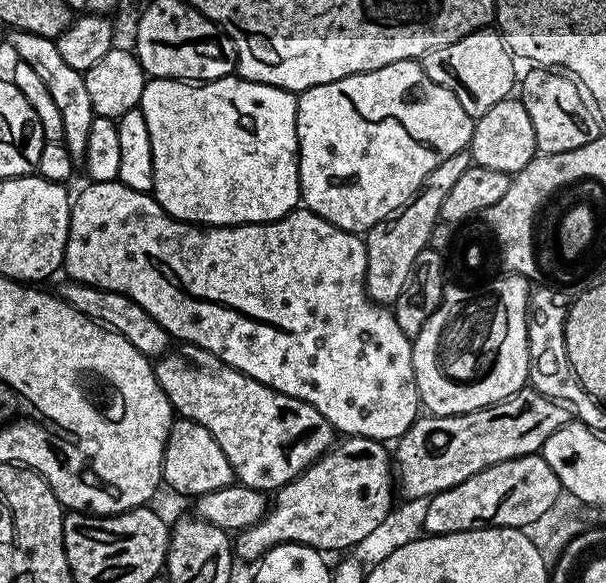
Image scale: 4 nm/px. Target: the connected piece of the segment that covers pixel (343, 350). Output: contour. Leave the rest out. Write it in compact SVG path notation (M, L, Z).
M87 182L87 187L79 195L73 196L70 204L70 224L66 242L64 271L76 283L87 283L93 287L102 287L105 291L118 291L132 297L145 311L175 340L186 345L193 345L212 353L229 367L240 373L284 393L296 397L305 403L311 403L332 426L335 432L346 437L359 439L376 439L379 441L397 441L402 434L420 418L420 400L416 373L414 372L414 345L411 339L396 325L396 317L389 306L374 302L366 292L366 270L368 257L366 244L361 234L345 231L332 225L327 219L309 209L295 209L285 219L277 223L244 223L232 227L211 227L183 223L173 219L161 205L154 200L153 194L137 191L120 182Z

